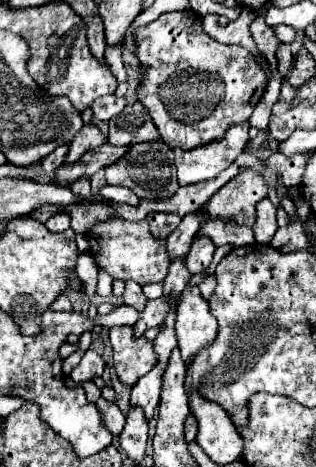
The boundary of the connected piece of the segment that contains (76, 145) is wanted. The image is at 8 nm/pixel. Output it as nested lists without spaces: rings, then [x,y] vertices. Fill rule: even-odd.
[[[84,124],[84,128],[76,134],[76,138],[72,140],[70,144],[70,150],[68,150],[68,156],[66,156],[66,162],[76,162],[80,160],[80,156],[96,146],[102,146],[106,144],[106,136],[102,134],[102,130],[96,126],[96,124]]]

